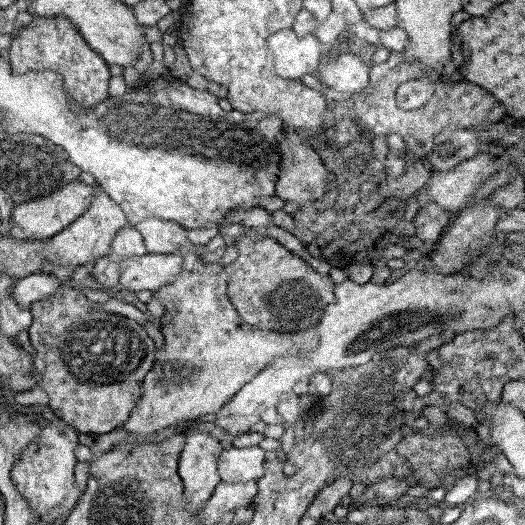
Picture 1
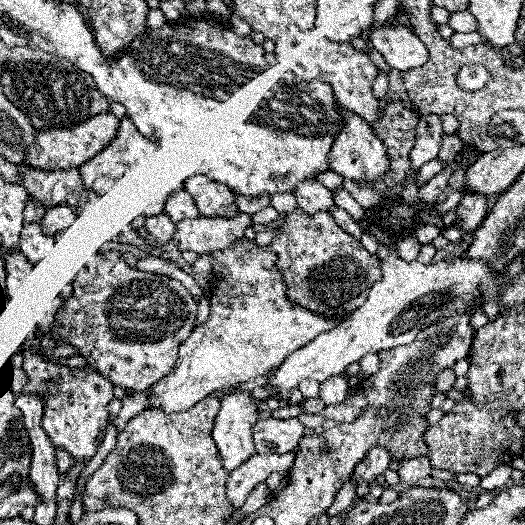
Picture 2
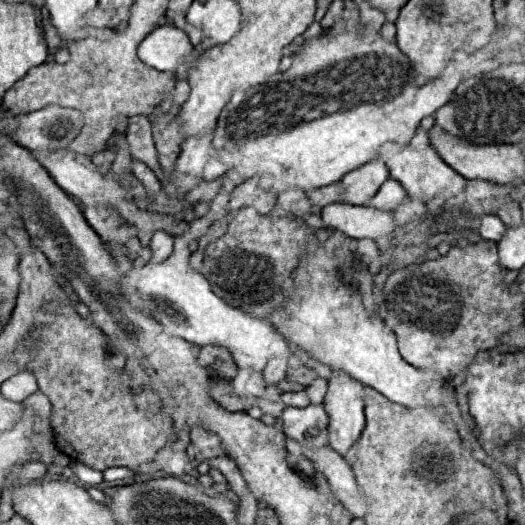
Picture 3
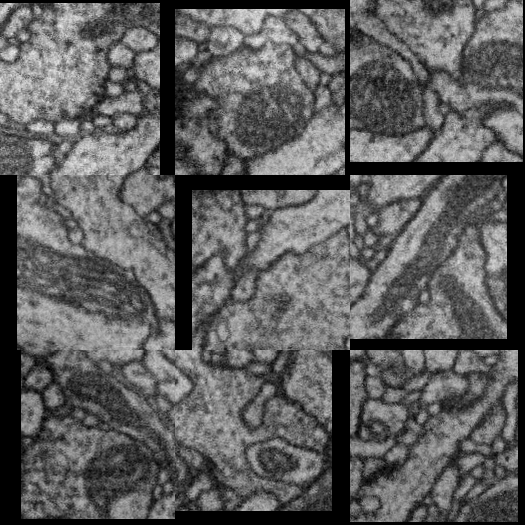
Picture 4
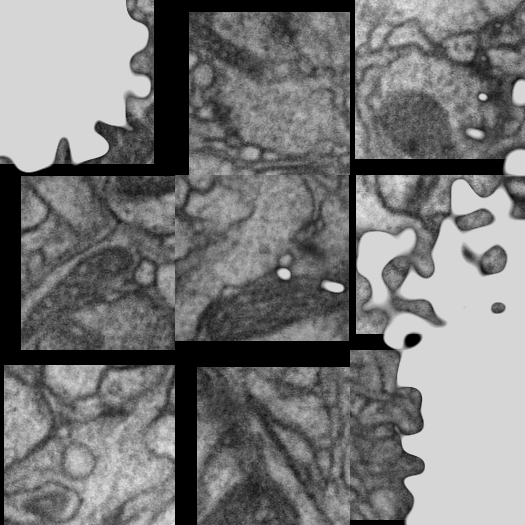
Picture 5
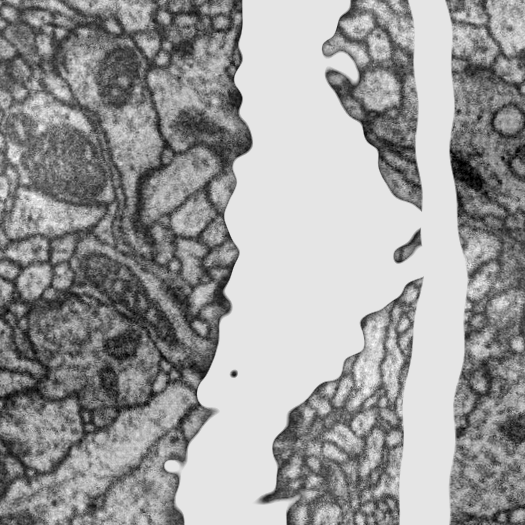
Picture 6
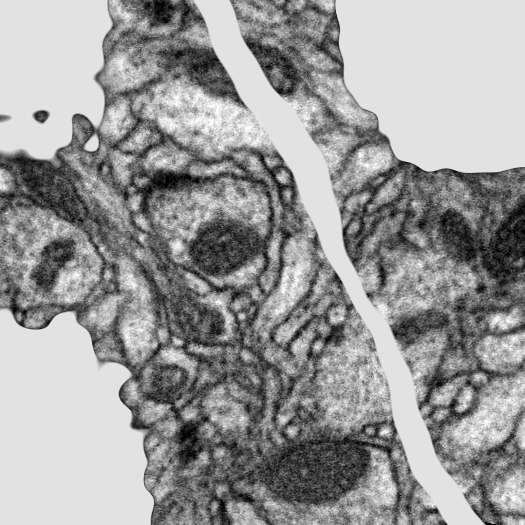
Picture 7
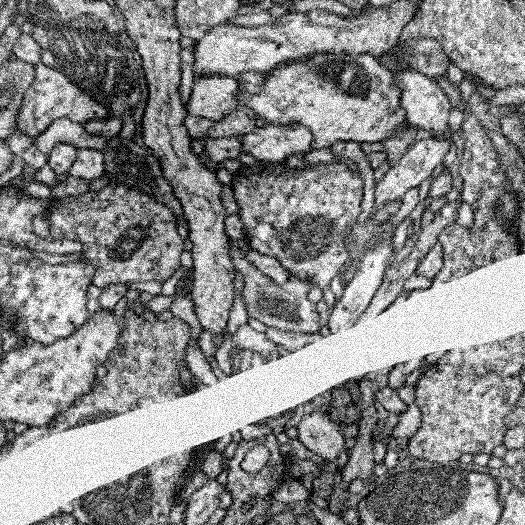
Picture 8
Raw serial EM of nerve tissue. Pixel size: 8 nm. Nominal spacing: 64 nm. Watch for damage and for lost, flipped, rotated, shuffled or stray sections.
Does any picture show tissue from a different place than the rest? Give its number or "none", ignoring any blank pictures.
none

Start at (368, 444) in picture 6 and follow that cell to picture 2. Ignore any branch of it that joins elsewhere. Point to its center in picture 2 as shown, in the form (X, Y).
(378, 460)

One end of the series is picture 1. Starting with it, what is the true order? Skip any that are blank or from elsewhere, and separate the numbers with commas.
1, 2, 3, 4, 5, 6, 7, 8

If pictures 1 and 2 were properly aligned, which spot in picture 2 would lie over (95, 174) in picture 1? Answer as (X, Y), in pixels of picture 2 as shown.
(125, 106)

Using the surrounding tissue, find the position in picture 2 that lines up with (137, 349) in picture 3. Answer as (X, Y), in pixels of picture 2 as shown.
(439, 354)

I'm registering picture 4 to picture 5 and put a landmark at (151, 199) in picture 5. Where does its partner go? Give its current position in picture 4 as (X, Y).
(379, 141)

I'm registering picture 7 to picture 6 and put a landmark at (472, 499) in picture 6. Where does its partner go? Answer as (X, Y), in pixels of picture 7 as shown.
(345, 409)

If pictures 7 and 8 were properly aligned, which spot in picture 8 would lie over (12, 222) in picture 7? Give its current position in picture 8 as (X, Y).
(94, 204)

